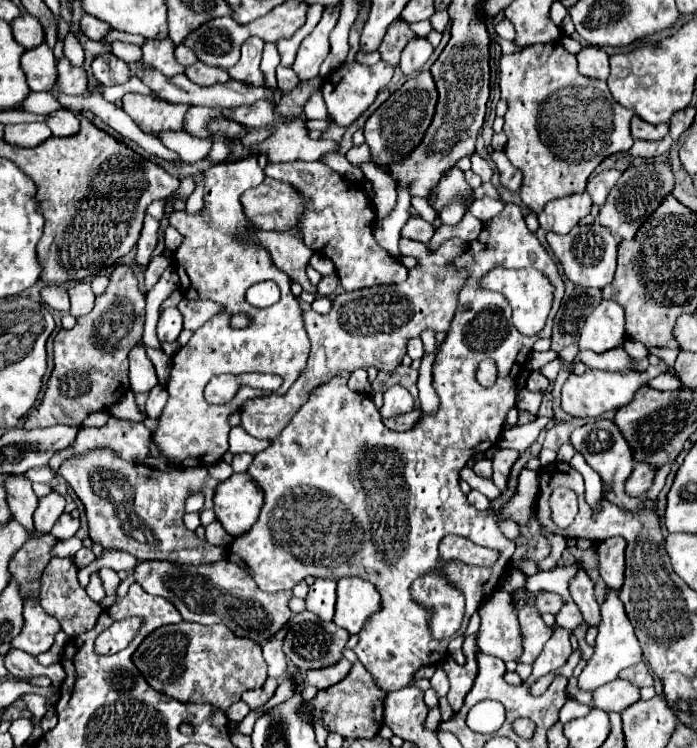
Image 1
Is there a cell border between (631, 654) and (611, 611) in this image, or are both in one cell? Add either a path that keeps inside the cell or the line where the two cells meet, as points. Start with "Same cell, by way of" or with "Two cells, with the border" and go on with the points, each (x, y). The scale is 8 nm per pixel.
Same cell, by way of (621, 633)

